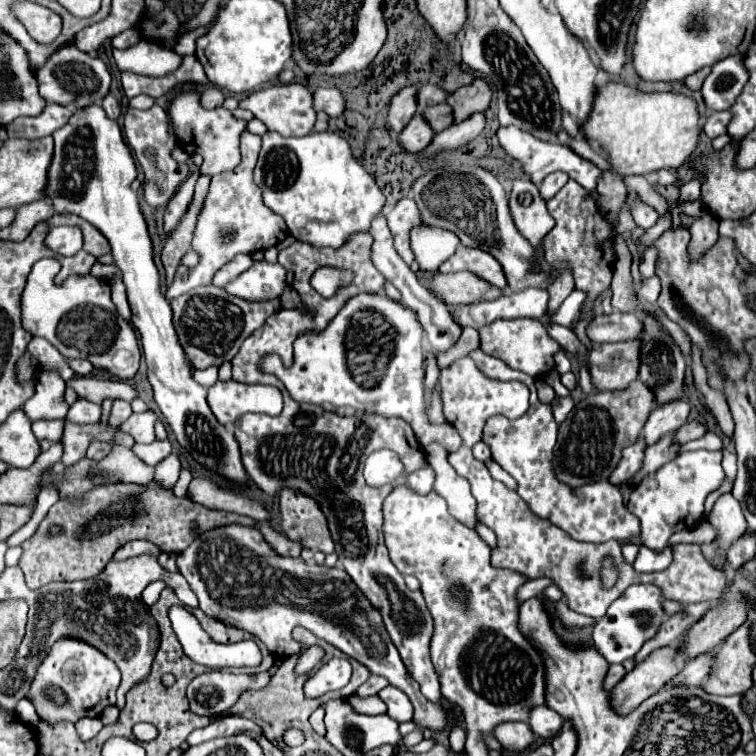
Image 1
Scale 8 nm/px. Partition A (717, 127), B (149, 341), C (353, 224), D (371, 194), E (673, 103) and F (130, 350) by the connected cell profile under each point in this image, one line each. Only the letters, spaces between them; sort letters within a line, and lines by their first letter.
A
B
C D
E
F

